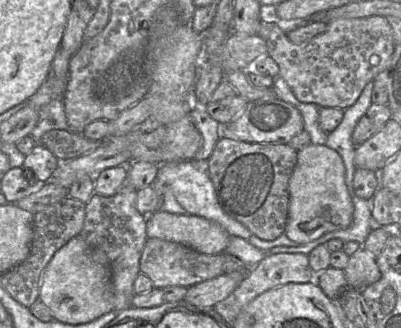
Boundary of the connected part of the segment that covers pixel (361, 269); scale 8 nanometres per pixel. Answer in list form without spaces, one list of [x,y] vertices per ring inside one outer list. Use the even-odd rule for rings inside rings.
[[[363,248],[349,256],[343,269],[349,287],[363,290],[380,279],[381,273],[376,258]]]

